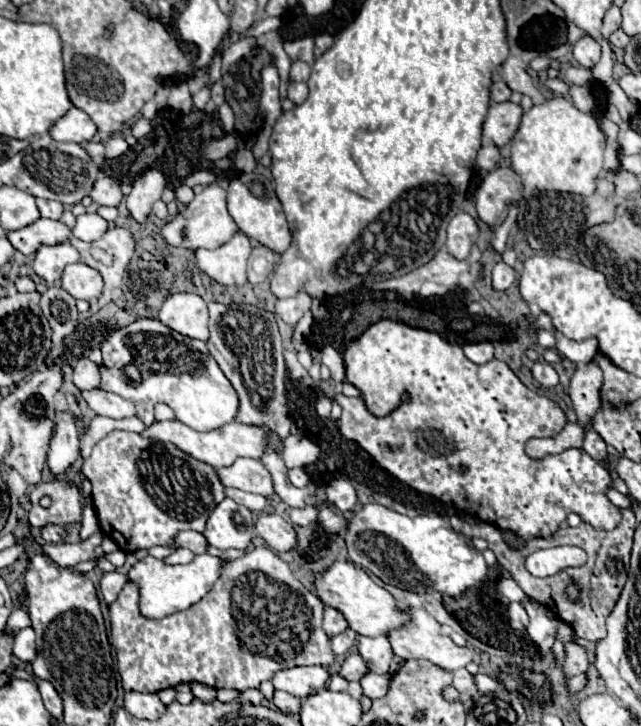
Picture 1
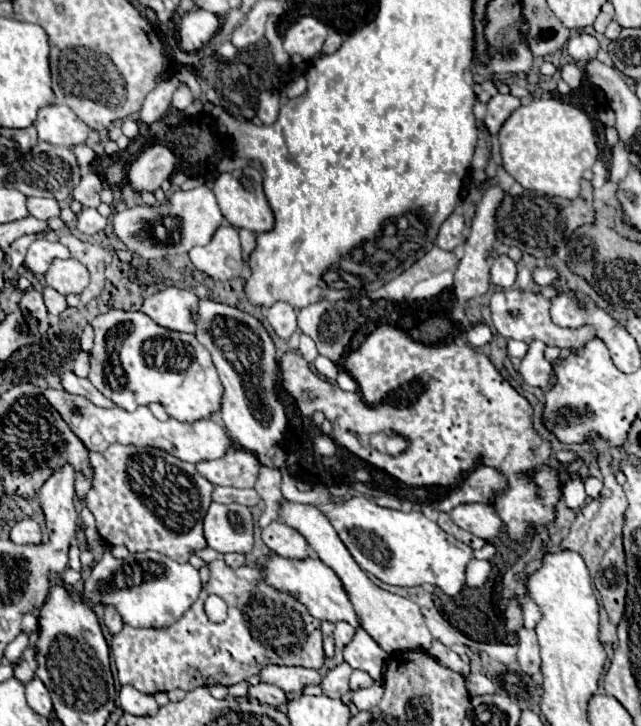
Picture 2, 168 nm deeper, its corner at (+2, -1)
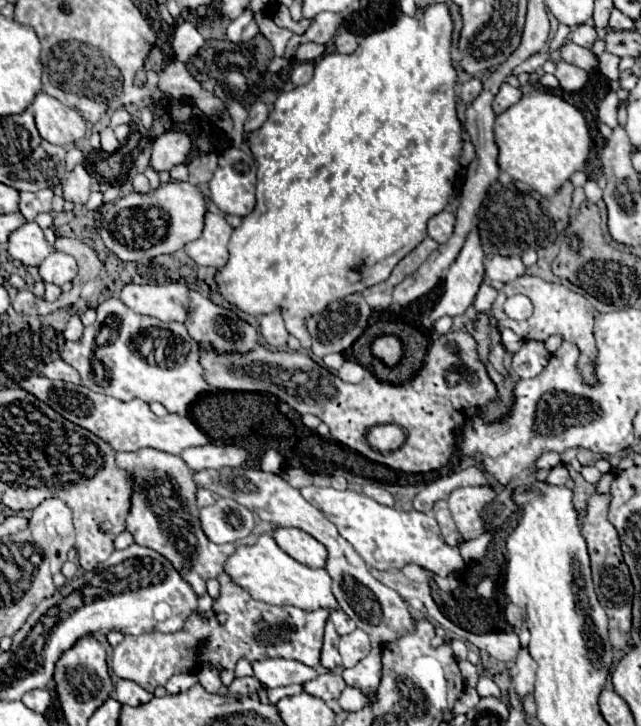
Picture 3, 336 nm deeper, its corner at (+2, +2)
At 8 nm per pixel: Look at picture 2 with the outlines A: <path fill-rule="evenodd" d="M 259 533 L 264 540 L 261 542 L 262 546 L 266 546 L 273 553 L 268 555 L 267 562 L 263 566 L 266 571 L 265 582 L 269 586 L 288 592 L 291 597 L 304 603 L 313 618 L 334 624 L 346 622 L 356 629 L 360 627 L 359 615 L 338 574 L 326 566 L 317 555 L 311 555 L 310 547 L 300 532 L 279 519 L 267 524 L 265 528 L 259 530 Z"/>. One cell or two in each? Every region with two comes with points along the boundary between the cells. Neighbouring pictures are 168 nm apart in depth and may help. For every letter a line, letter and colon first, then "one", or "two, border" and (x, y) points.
A: two, border (273, 555), (297, 559), (310, 555)

